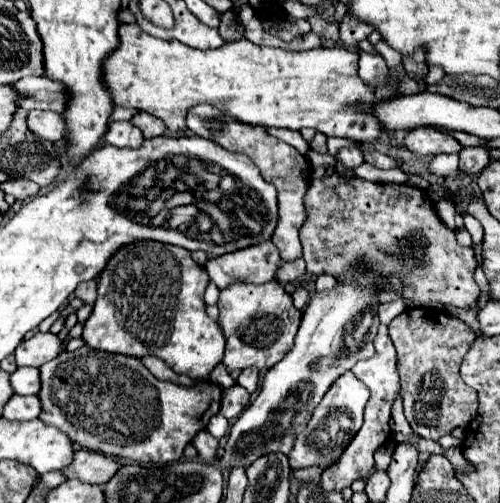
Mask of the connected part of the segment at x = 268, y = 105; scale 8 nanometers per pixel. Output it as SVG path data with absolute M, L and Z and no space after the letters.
M122 23L120 47L104 63L104 79L118 107L148 111L164 121L170 133L186 131L188 109L200 103L214 105L224 115L236 117L246 125L274 125L288 129L312 127L328 137L346 137L360 143L374 143L380 137L380 125L372 115L362 115L354 109L356 103L372 101L374 89L358 77L358 51L346 47L316 47L312 51L286 51L276 47L254 45L248 39L224 43L218 49L192 49L182 41L164 41L146 35L136 23Z

